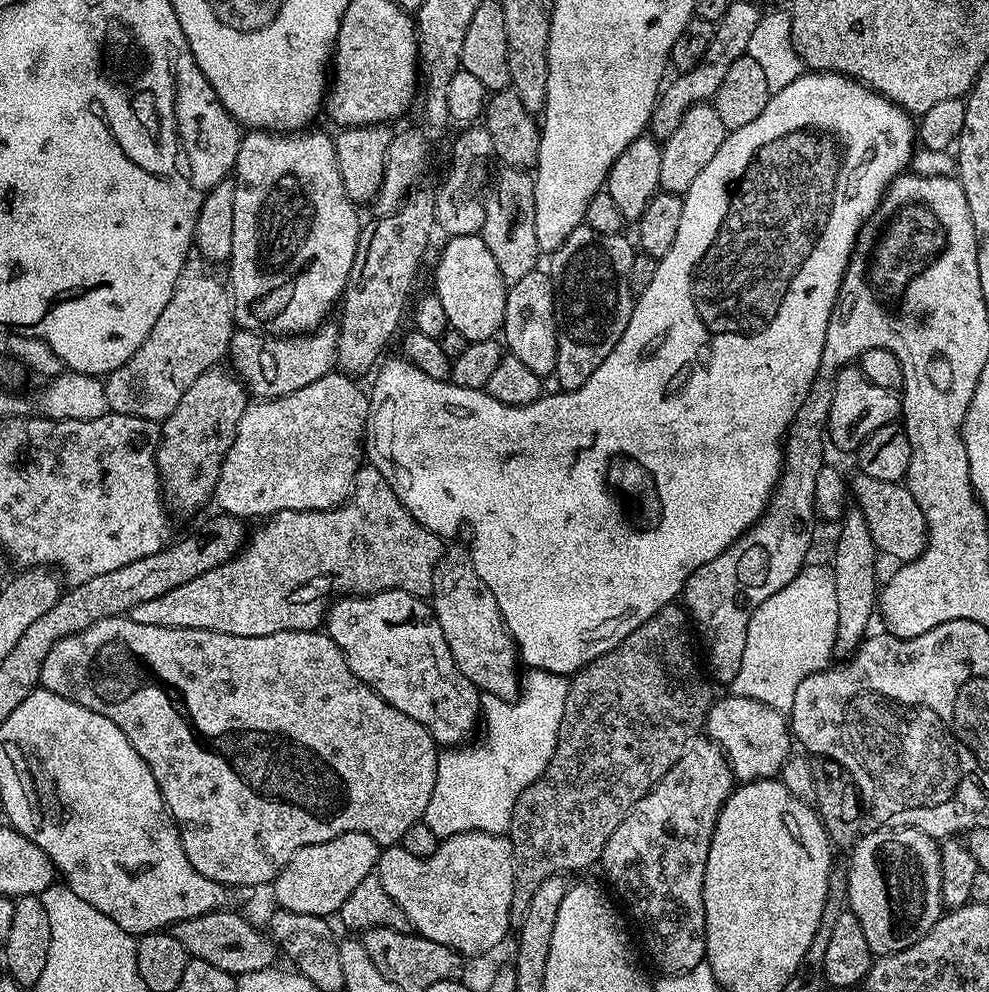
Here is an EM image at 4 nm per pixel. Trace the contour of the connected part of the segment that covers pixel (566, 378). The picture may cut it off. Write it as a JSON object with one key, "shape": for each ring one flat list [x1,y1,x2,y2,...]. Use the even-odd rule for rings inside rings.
{"shape":[[580,224,570,234,570,238,566,238,566,242,562,242,562,246,558,246,558,250,551,253,549,260,552,261,546,265,552,277,558,334,558,362,554,375,565,392,578,390,586,382,586,378,590,378,590,374,594,374,594,370,598,370,598,366,606,362,606,354,610,354,610,350,618,346,618,338,622,338,632,317,634,297,628,285,628,275,634,244,626,237,627,235,618,232,598,234,598,230,594,230,590,225]]}

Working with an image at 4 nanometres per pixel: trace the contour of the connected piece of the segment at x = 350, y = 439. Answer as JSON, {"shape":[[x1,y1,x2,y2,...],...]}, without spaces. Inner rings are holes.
{"shape":[[339,371,327,372,318,382,310,382,310,386,302,386,302,390,294,390,294,394,279,396,277,400,260,400,259,402,249,403,248,409,242,414,238,422,238,430,230,450,220,467,216,491,214,493,214,504,217,504,221,513,249,518,248,516,260,516,267,518,274,512,282,510,326,510,327,508,339,508,345,500,352,494,352,483,356,477,356,471,362,466,360,459,366,456,366,429,370,424,370,396,367,391,359,388,357,381,353,377]]}

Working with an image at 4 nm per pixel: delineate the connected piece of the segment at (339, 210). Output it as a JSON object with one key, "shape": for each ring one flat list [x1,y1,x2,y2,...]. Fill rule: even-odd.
{"shape":[[252,130,247,133,240,141,240,149,238,150,238,158,236,159,236,167,234,169,234,246,232,247,232,258,230,267,232,267,232,280,230,279,230,295,232,297,232,319,245,332,258,332,261,334,307,334,317,326,325,323,329,319,328,311,337,307,338,301,344,295,344,287,348,281,350,274,350,266,354,266,354,254,358,246,358,238,360,237,360,229,362,227,362,219,356,213,357,205,346,194,346,186,342,186,342,174,338,174,338,158,336,157,336,145,331,135,327,136,324,132,312,132,313,130,297,130,287,134,275,130]]}

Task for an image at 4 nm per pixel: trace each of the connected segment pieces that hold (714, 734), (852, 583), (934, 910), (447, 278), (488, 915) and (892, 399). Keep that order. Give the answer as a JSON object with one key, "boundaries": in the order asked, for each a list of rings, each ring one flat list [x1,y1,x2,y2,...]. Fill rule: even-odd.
{"boundaries":[[[725,694,708,710,706,736,719,746,737,781,771,780,779,777,782,766,794,748,794,737,785,713,754,698]],[[855,506,843,509,838,520,840,533,836,536,836,549,832,552,830,567,834,574,834,594,838,601,838,630,836,631,835,655,847,658,864,643,869,635,868,627,878,608,878,583,876,584,876,543,870,538,866,518]],[[894,828,891,830,865,831,851,849,852,861,846,864,848,870,847,907,862,925,862,934,870,946,873,957,894,954,914,946,934,927,942,915,940,903,940,849,933,837,916,828]],[[483,235,453,236,443,241,444,249,436,260,434,295,446,310,448,327,458,330,469,342,493,339,504,327,504,311,509,285]],[[463,832,441,839,438,850,430,858,414,858,398,846,381,851,375,876,382,882,382,890,402,906,402,912,419,935,442,946,450,946,465,958,480,956,496,948,508,932,508,920,513,919,514,862,512,841,494,832]],[[845,366,836,373,836,393,830,407,827,439,832,448,855,453,860,443,874,434,874,430,893,423,901,412,902,400,895,391,871,384,859,367]]]}

